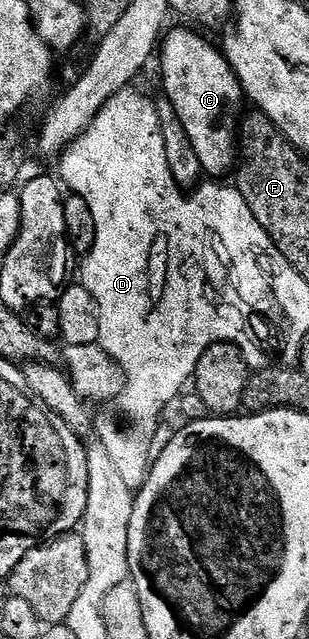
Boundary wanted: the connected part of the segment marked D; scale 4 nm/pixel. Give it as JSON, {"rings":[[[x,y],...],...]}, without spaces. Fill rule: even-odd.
{"rings":[[[135,90],[118,91],[99,110],[92,123],[58,156],[59,171],[57,170],[57,175],[65,184],[66,190],[80,195],[85,201],[85,205],[89,205],[89,209],[93,213],[95,240],[91,246],[91,252],[82,260],[83,279],[81,279],[81,286],[89,289],[93,301],[97,301],[99,346],[103,347],[109,357],[119,363],[121,369],[127,375],[127,384],[124,391],[117,398],[117,405],[123,410],[124,417],[131,422],[131,428],[128,431],[107,431],[104,435],[101,435],[101,441],[105,445],[109,457],[113,457],[113,465],[117,465],[117,473],[121,473],[125,485],[129,485],[129,489],[137,493],[143,488],[147,480],[149,460],[153,455],[151,438],[155,435],[155,422],[158,421],[159,414],[166,409],[167,403],[169,405],[174,404],[179,396],[184,393],[188,384],[192,382],[197,369],[197,361],[201,361],[201,353],[205,353],[207,346],[211,343],[219,343],[223,337],[229,337],[229,329],[225,329],[225,326],[227,326],[225,295],[221,295],[221,289],[225,289],[225,283],[229,279],[229,271],[241,271],[241,263],[251,263],[251,261],[255,261],[255,257],[259,259],[263,247],[271,247],[274,242],[271,241],[269,233],[265,233],[265,229],[257,221],[257,217],[253,217],[253,209],[249,209],[249,205],[243,194],[240,193],[238,186],[226,187],[223,184],[226,182],[223,181],[203,181],[190,193],[184,188],[176,186],[173,175],[169,171],[169,163],[165,161],[165,141],[161,137],[161,121],[157,117],[155,104],[150,98],[147,100],[141,92]],[[211,271],[213,273],[219,271],[217,281],[213,283],[215,289],[219,289],[219,291],[209,291],[209,273]]]}

